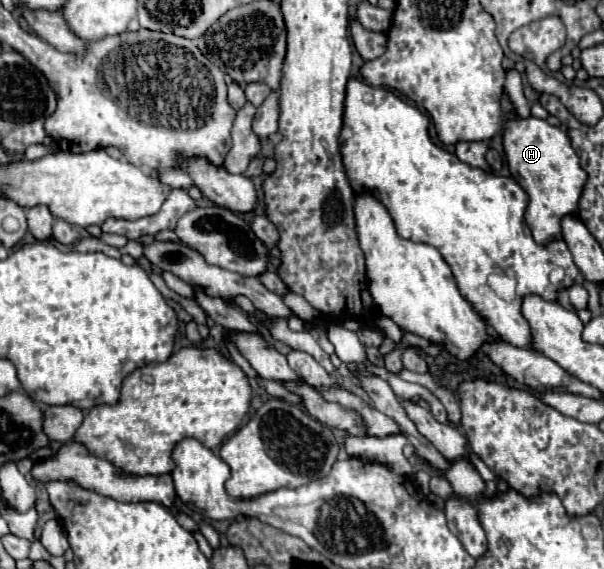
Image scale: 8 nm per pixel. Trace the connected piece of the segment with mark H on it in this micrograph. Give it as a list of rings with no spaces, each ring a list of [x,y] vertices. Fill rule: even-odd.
[[[517,117],[515,121],[505,123],[503,149],[511,177],[519,179],[519,185],[529,195],[525,219],[531,227],[535,241],[539,245],[547,245],[551,241],[563,239],[561,219],[565,215],[575,215],[579,211],[579,197],[587,181],[587,173],[579,165],[579,155],[573,151],[567,133],[535,117]]]

